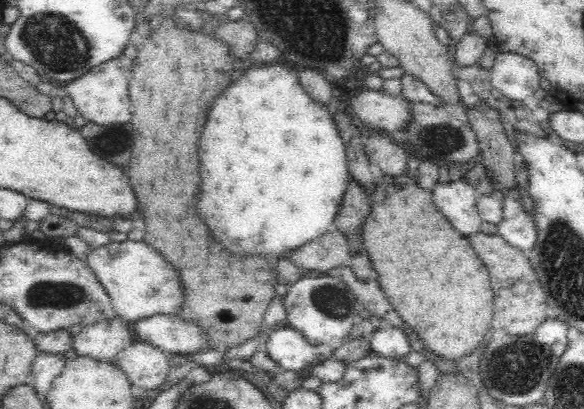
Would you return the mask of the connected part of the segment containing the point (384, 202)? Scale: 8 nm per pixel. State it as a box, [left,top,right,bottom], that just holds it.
[363,171,492,361]

